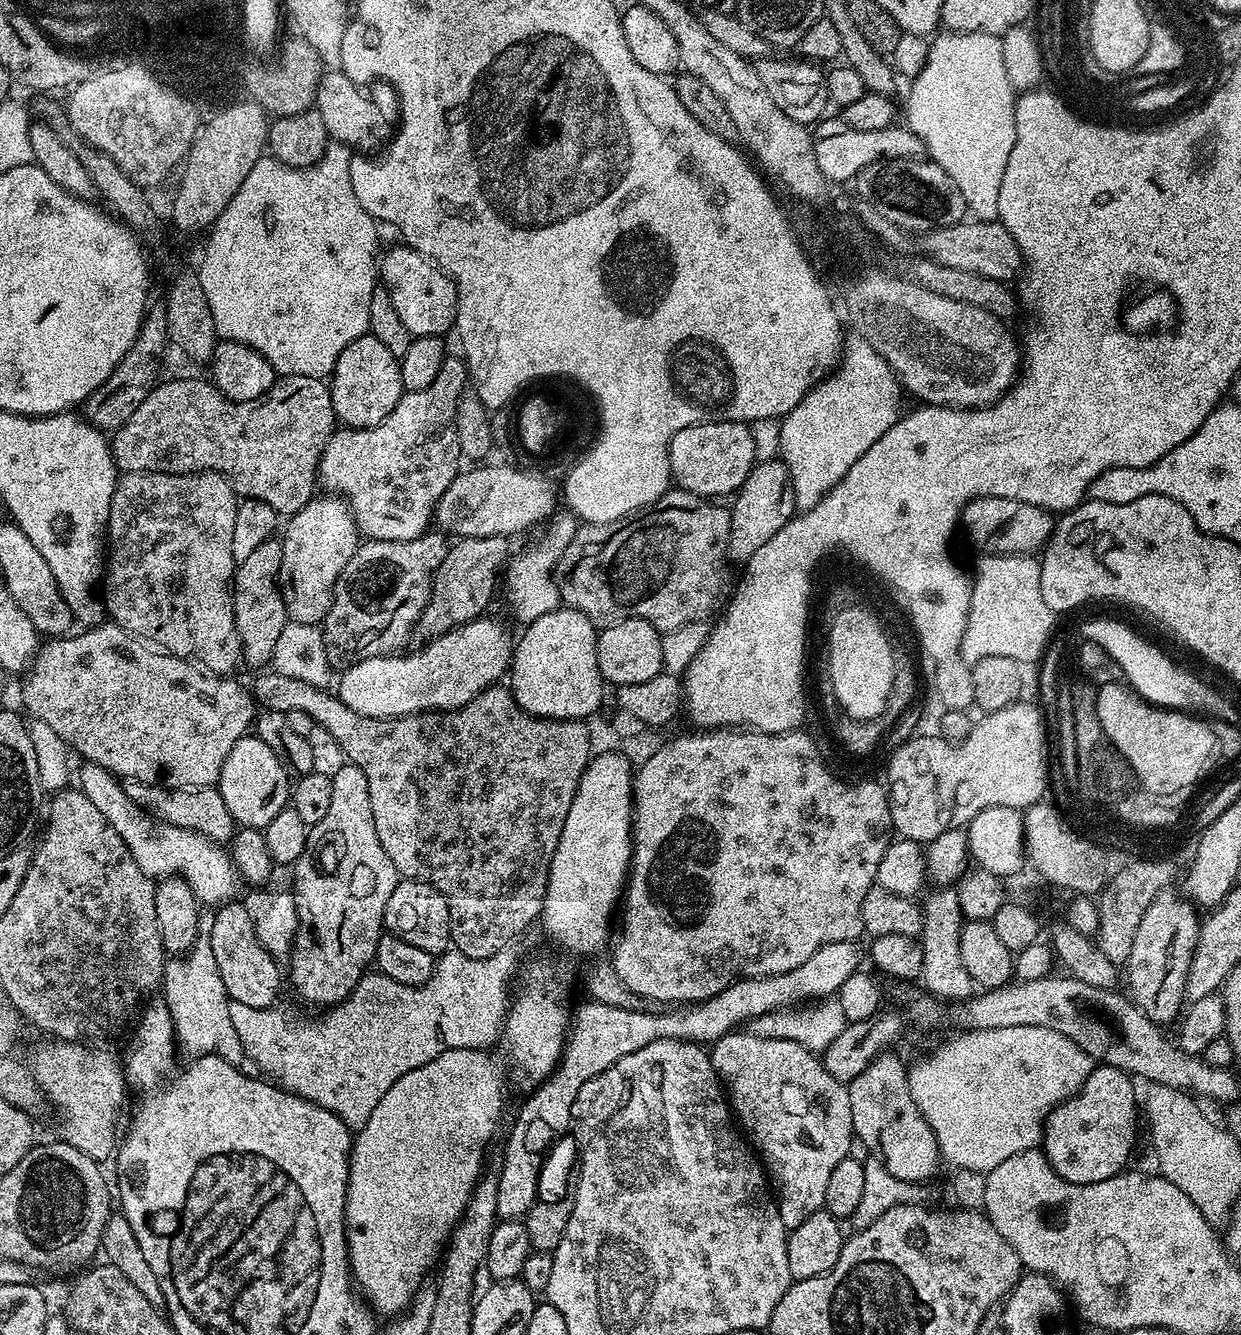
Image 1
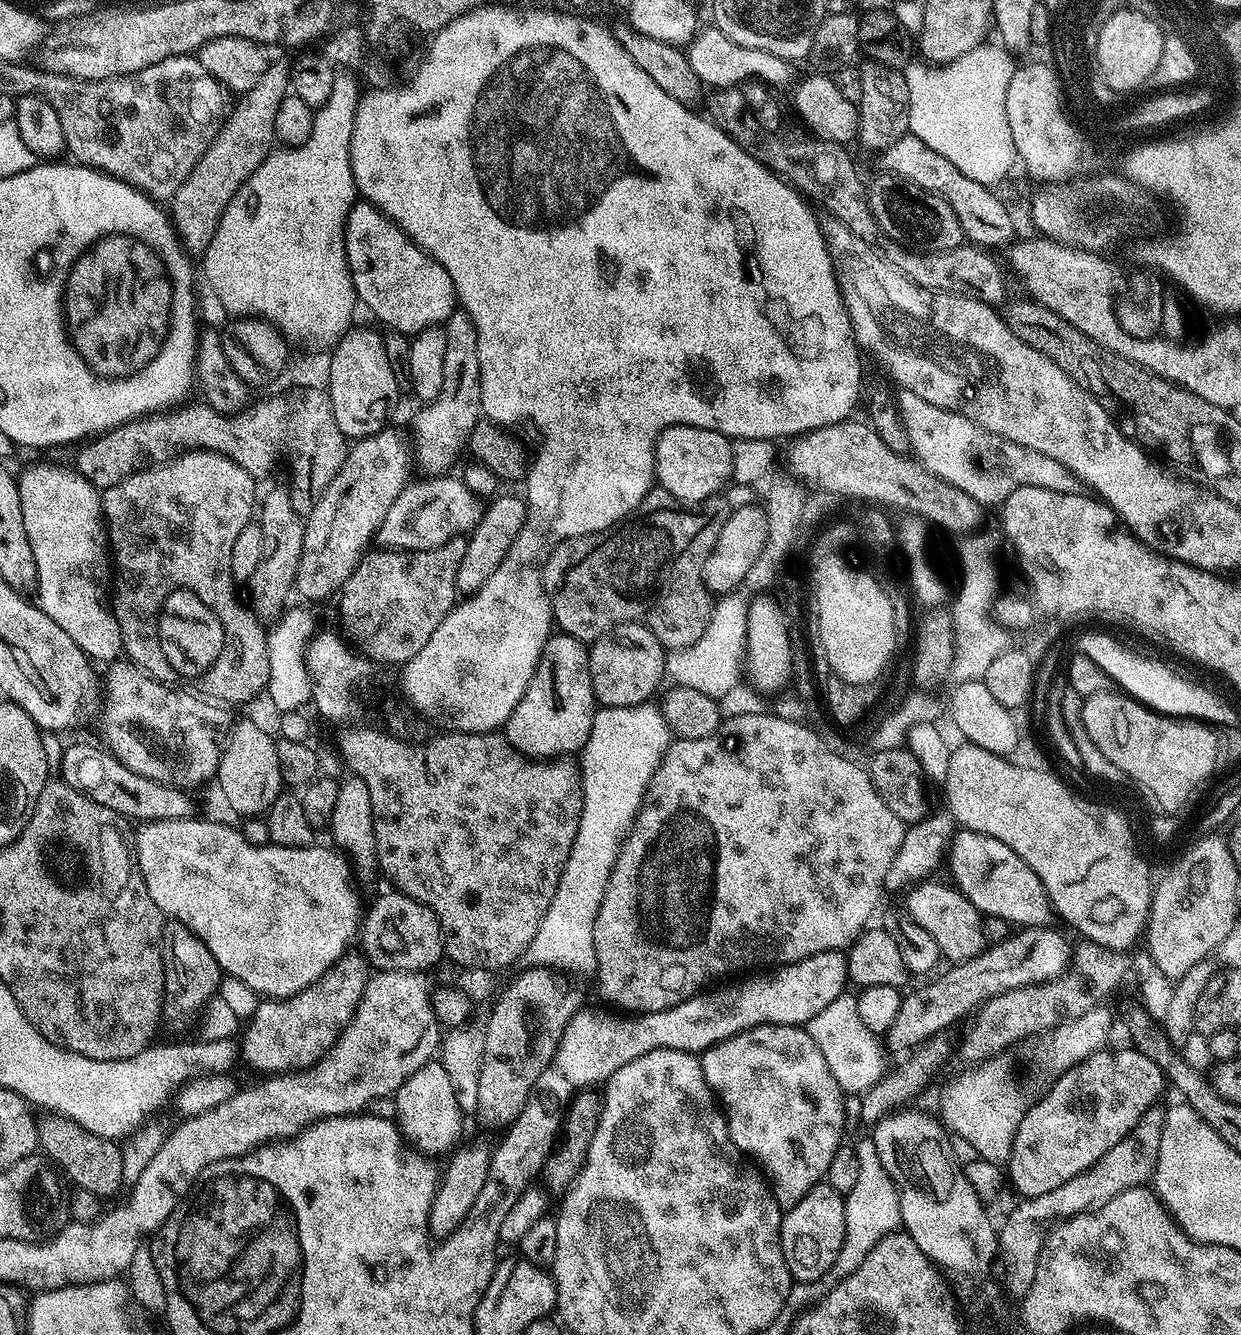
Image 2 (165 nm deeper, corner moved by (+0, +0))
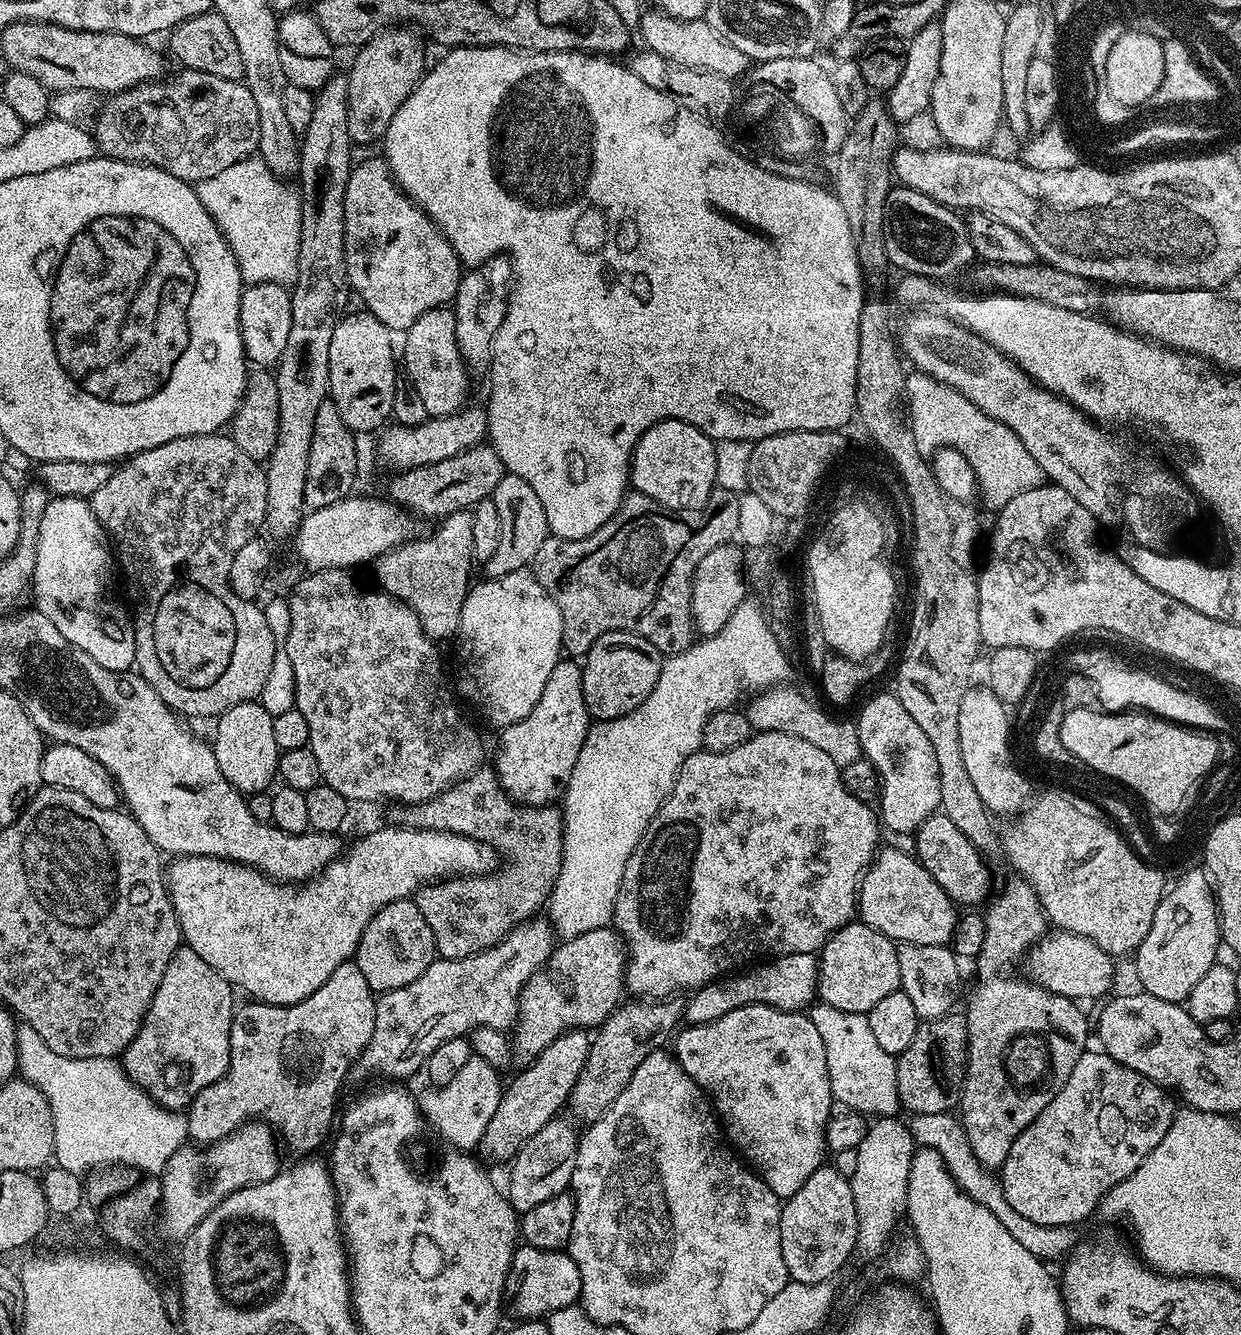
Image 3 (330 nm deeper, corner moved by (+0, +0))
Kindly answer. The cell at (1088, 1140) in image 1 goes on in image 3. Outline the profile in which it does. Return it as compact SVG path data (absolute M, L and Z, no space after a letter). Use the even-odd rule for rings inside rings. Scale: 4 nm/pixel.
M1103 1050L1092 1051L1082 1053L1078 1062L1074 1062L1074 1070L1070 1070L1070 1078L1066 1078L1066 1086L1054 1094L1054 1102L1018 1134L1002 1169L1007 1201L1022 1218L1035 1224L1051 1228L1077 1226L1092 1211L1095 1213L1105 1194L1118 1182L1130 1178L1142 1166L1146 1154L1166 1138L1166 1130L1170 1130L1178 1111L1169 1089L1119 1064Z

